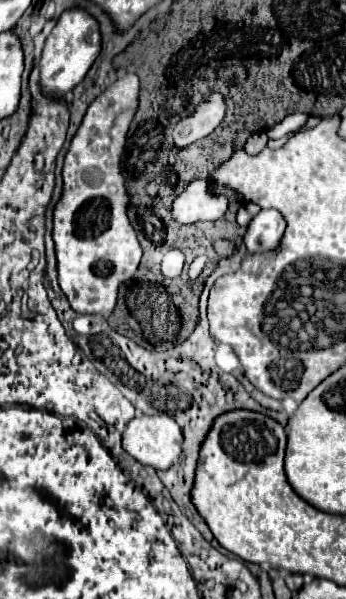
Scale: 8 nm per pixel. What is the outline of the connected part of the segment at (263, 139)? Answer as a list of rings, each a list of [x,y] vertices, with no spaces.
[[[255,132],[255,134],[251,134],[249,138],[247,138],[247,142],[245,142],[245,150],[247,150],[247,154],[259,154],[265,146],[267,146],[267,134],[265,132]]]

